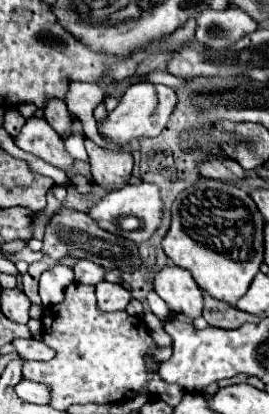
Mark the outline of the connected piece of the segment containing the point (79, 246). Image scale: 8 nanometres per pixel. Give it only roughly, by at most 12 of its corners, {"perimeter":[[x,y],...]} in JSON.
{"perimeter":[[65,209],[47,223],[43,251],[109,271],[143,265],[137,243]]}

